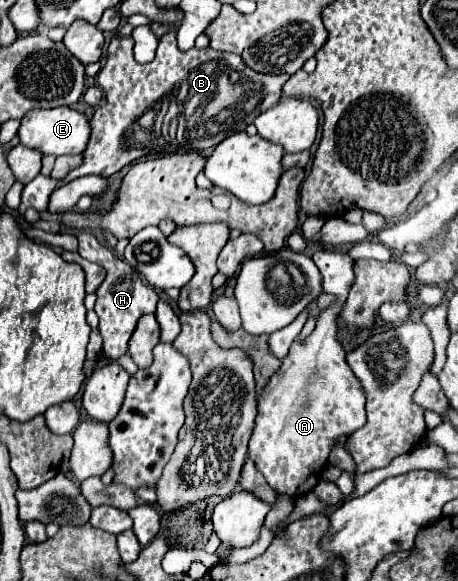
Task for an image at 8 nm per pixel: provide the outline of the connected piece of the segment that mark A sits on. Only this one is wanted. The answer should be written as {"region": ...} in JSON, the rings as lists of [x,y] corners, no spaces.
{"region":[[[335,251],[315,253],[313,261],[323,275],[323,291],[329,295],[335,295],[335,301],[329,307],[325,307],[325,311],[319,313],[317,327],[307,339],[303,341],[295,339],[281,367],[271,375],[271,379],[263,387],[261,395],[257,397],[259,413],[257,413],[255,429],[249,441],[249,459],[253,459],[257,471],[265,477],[265,481],[277,493],[289,495],[289,497],[299,497],[309,493],[319,483],[319,477],[327,465],[327,457],[333,449],[333,443],[341,435],[351,435],[365,423],[365,393],[361,391],[357,377],[349,369],[345,361],[345,351],[337,339],[337,317],[353,285],[355,261],[347,253],[335,253]]]}

